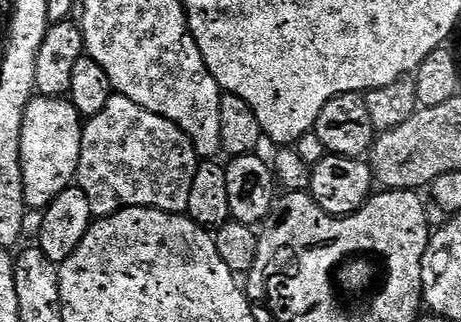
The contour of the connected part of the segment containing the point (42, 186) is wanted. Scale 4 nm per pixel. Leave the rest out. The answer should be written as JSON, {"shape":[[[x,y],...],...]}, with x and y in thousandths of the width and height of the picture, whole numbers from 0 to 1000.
{"shape":[[[78,295],[52,357],[43,432],[52,618],[67,652],[98,655],[132,596],[163,571],[174,519],[182,366],[143,301]]]}

